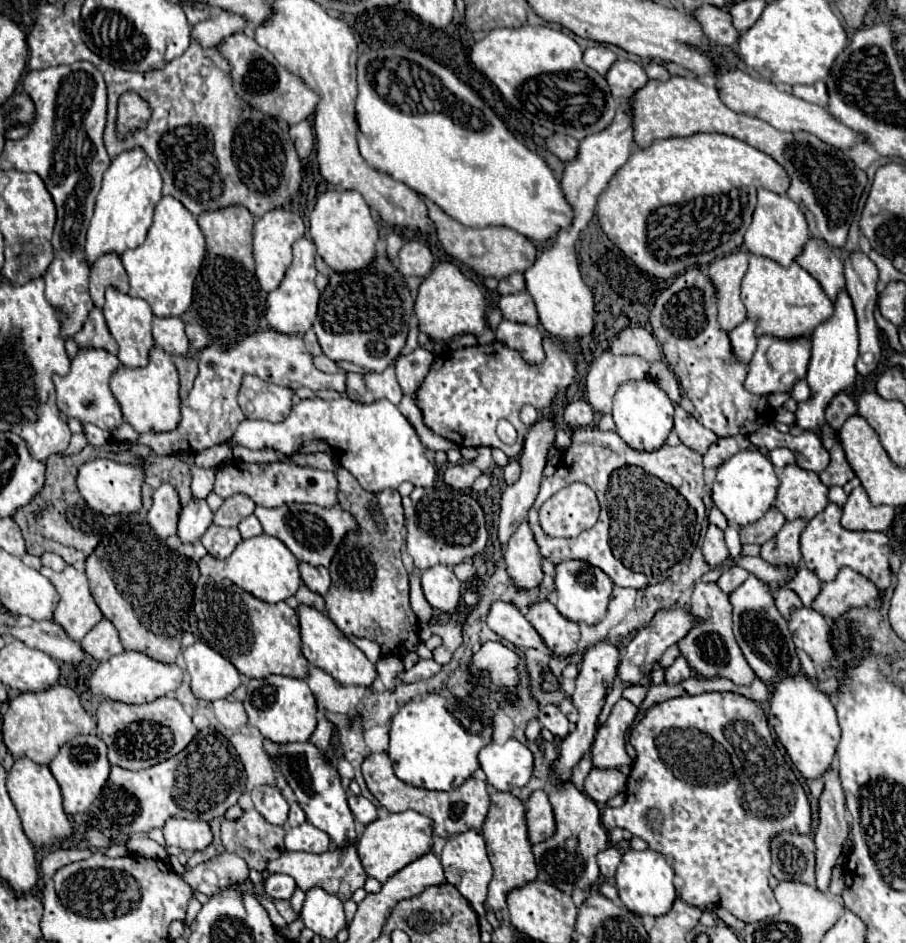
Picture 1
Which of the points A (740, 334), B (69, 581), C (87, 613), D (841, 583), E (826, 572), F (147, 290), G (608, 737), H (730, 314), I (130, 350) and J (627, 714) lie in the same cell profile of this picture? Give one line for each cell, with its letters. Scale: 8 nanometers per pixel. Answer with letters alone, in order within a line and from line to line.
A
B C
D
E
F
G J
H
I

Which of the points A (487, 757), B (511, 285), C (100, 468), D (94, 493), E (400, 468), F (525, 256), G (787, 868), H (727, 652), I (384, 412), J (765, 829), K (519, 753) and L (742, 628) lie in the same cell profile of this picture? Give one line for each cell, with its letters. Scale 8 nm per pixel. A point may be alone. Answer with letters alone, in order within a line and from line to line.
A K
B
C D
E I
F
G
H
J
L

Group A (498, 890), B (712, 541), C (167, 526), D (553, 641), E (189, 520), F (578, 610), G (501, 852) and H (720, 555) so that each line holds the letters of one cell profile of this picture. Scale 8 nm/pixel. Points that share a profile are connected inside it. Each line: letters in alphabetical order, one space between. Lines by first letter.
A G
B H
C
D
E
F

